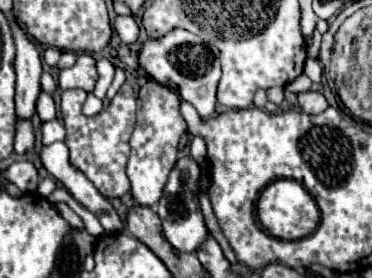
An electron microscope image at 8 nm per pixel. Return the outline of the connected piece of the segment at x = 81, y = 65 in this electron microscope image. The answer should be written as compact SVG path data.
M80 53L78 61L74 63L74 67L70 69L62 69L60 71L60 87L62 89L74 89L80 87L84 91L92 91L94 85L98 81L98 73L96 73L96 59L90 53Z

